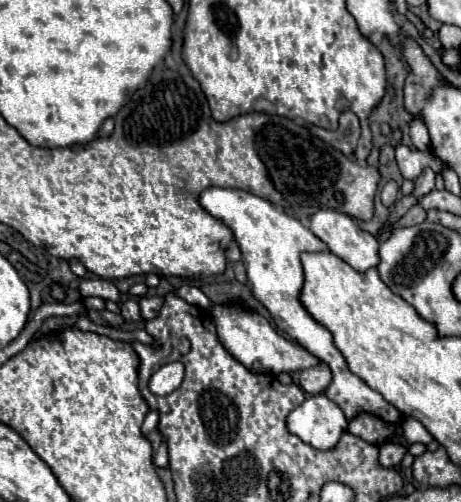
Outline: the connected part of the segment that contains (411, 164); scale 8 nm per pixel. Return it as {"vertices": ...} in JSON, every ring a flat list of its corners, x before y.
{"vertices":[[404,145,396,147,396,161,398,161,400,173,404,179,416,179,420,175,420,171,428,165,432,165,432,169,436,173,445,168,445,164,432,153,422,153,412,147,404,147]]}

